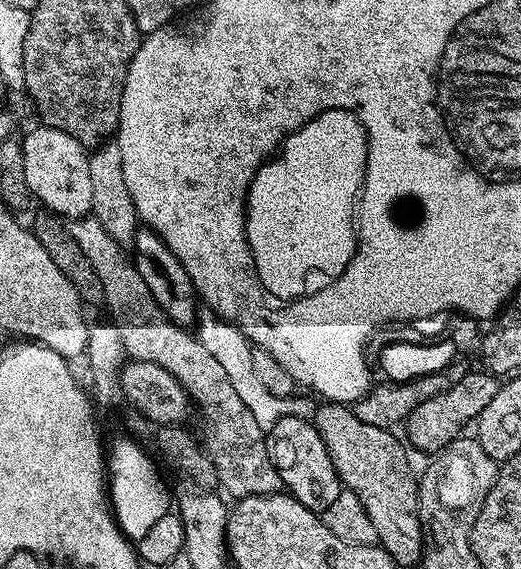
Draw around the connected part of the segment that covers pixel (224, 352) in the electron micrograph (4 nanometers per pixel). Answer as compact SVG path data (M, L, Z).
M199 313L196 318L196 333L200 344L204 344L204 348L208 348L208 352L212 352L213 358L223 366L228 380L232 380L232 388L236 388L240 400L244 400L245 407L248 408L248 412L252 412L253 419L256 420L256 424L260 424L262 430L270 431L276 424L276 420L280 420L284 416L306 418L311 413L312 406L309 406L304 399L298 398L299 396L289 398L272 396L272 392L268 392L268 388L264 388L264 384L256 376L256 372L252 368L250 341L233 324L226 322L219 314L205 313Z

